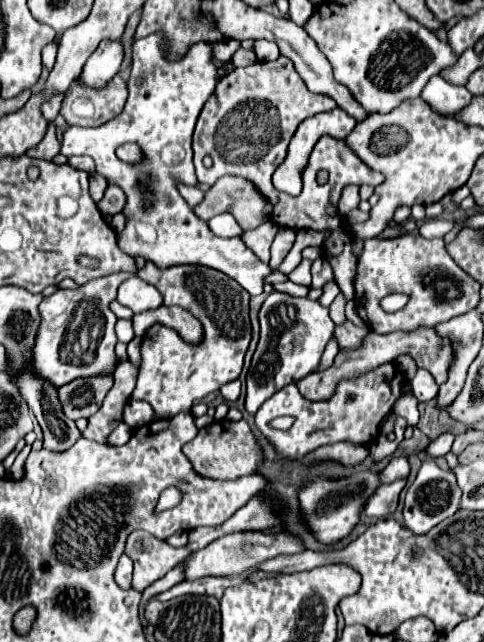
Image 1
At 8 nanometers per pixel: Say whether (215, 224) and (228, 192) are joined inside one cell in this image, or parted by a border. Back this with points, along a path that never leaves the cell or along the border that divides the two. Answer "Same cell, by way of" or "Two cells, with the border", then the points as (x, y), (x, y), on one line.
Two cells, with the border (208, 221), (211, 218), (213, 218), (213, 216), (221, 214), (221, 212), (231, 211), (231, 214), (233, 214), (235, 220), (237, 220), (242, 230)

